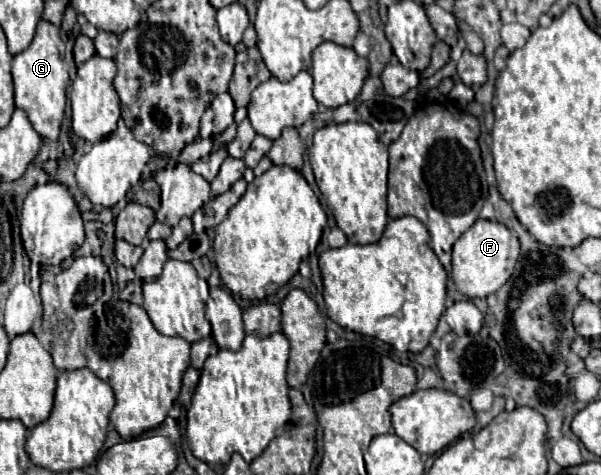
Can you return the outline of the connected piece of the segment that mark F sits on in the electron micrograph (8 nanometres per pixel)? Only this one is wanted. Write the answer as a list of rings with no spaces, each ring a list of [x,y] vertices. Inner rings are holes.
[[[478,218],[470,230],[466,230],[454,244],[450,277],[456,288],[468,298],[486,298],[498,292],[514,272],[514,264],[520,254],[520,242],[502,222]]]

